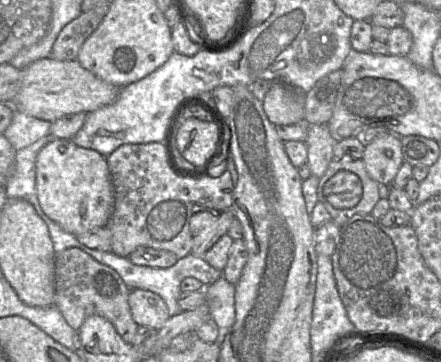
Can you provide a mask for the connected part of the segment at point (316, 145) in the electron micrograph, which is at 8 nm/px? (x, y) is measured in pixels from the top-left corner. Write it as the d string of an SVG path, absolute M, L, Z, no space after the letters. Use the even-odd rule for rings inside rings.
M328 123L308 126L306 145L307 164L311 174L322 178L334 159L334 147L337 141L330 134Z

